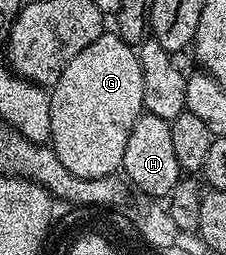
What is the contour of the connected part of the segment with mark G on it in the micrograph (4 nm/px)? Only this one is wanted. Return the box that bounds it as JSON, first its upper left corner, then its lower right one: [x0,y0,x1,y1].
[49,31,144,179]

